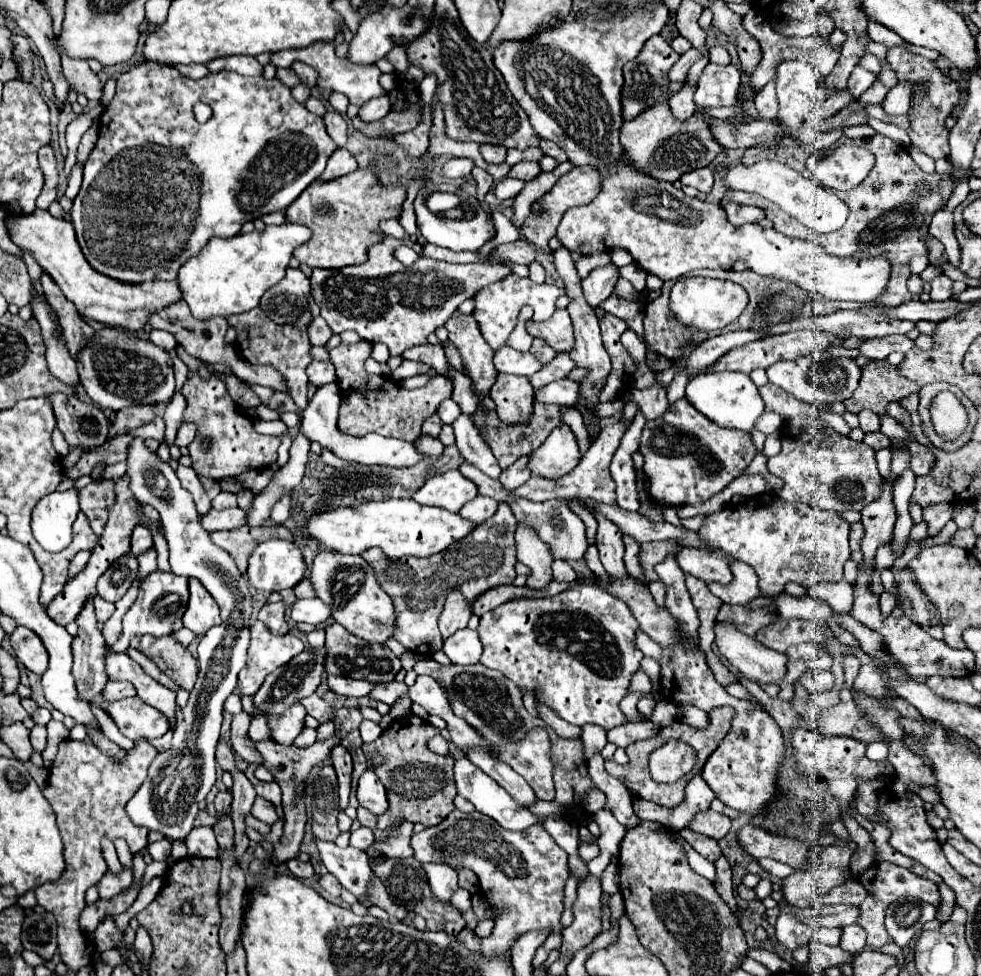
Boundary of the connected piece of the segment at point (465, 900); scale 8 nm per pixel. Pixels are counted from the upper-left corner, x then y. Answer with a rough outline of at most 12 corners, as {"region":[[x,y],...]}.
{"region":[[459,888],[451,904],[459,912],[471,908],[471,894]]}

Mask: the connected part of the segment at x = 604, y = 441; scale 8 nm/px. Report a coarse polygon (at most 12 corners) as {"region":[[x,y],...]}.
{"region":[[615,422],[583,454],[565,480],[557,500],[597,498],[615,502],[609,474],[627,424]]}

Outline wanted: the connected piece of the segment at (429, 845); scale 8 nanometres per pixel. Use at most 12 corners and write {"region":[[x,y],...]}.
{"region":[[453,810],[413,856],[471,870],[495,910],[485,958],[531,930],[563,932],[567,852],[543,826],[509,832]]}

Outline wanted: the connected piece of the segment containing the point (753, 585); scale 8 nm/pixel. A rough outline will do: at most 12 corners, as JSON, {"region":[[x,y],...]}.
{"region":[[733,562],[735,580],[721,596],[727,604],[747,604],[757,598],[755,570],[743,562]]}

